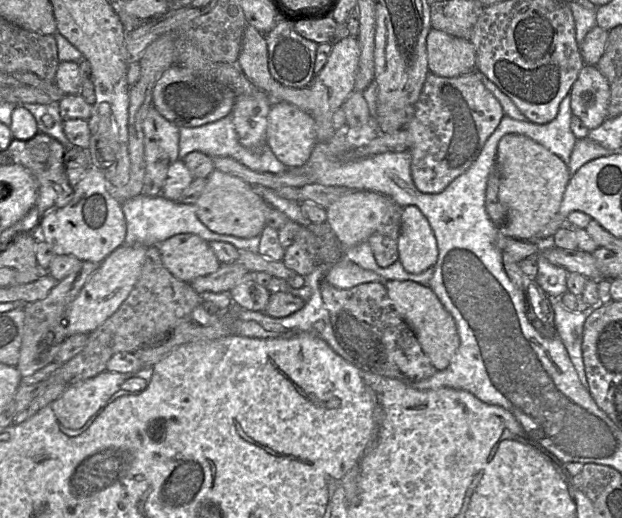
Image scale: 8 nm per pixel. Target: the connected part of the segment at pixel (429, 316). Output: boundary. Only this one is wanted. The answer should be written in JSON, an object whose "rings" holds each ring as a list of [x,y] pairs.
{"rings":[[[387,280],[384,285],[394,309],[413,330],[432,365],[437,370],[446,369],[460,345],[457,326],[451,314],[429,286],[407,280]]]}

